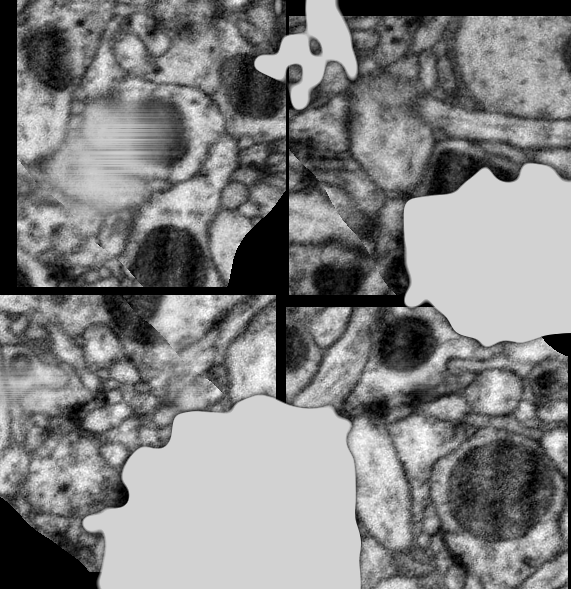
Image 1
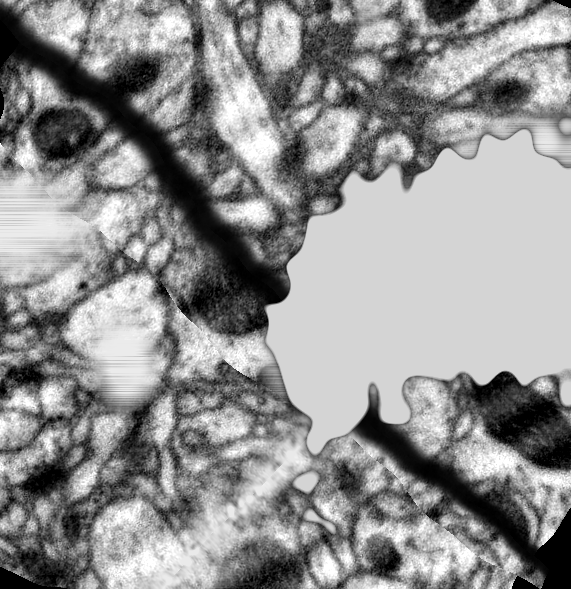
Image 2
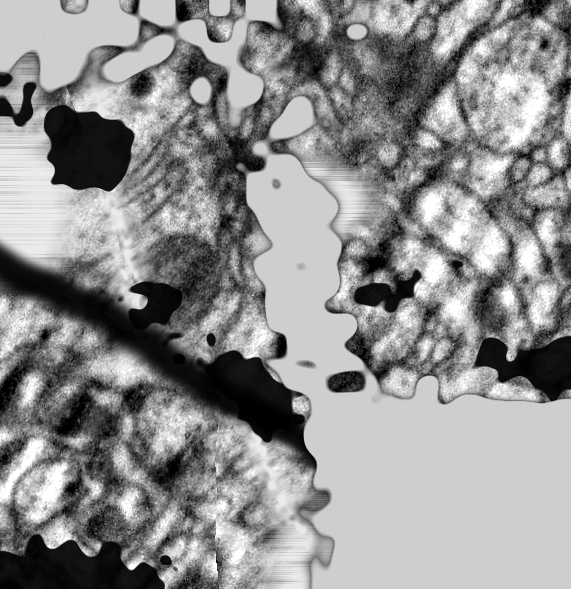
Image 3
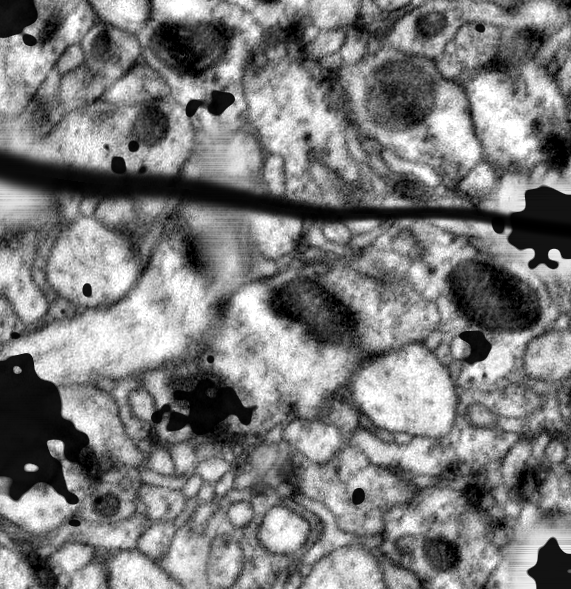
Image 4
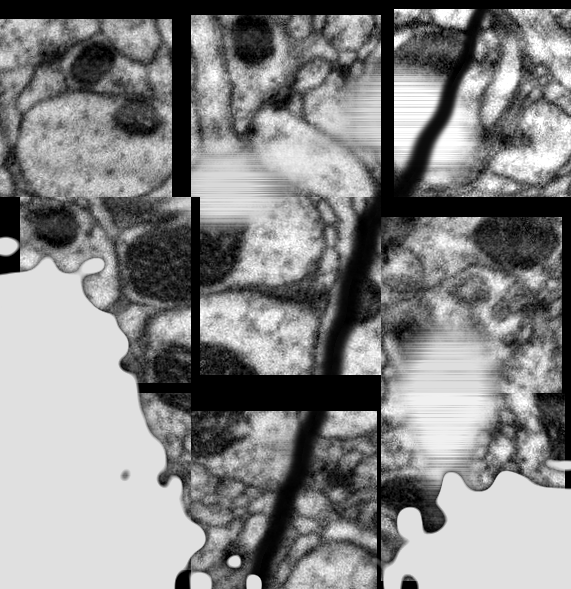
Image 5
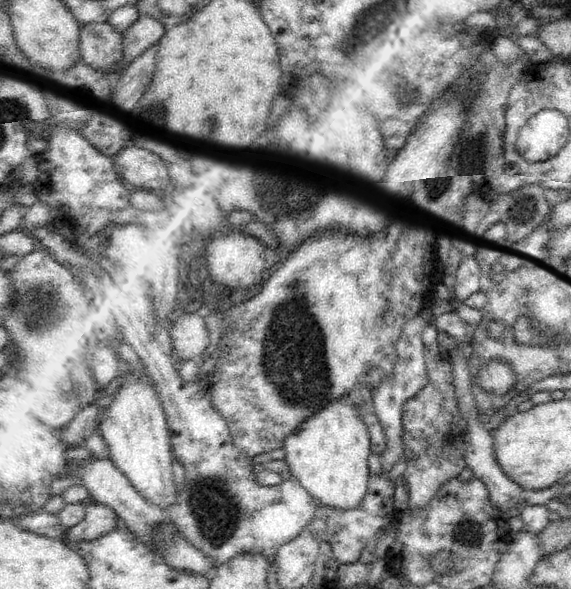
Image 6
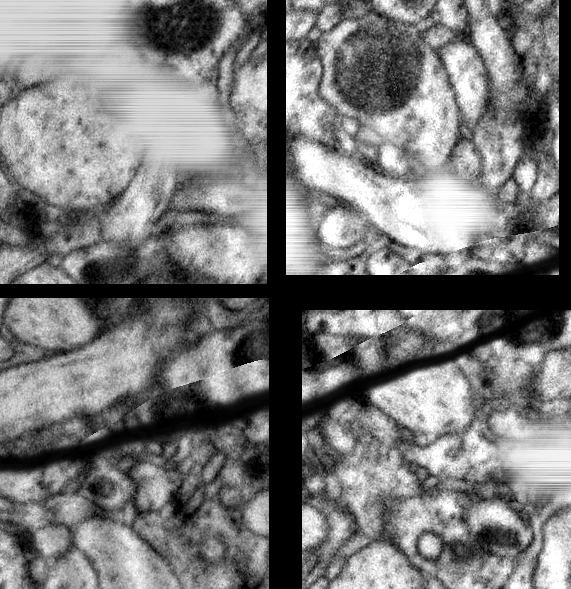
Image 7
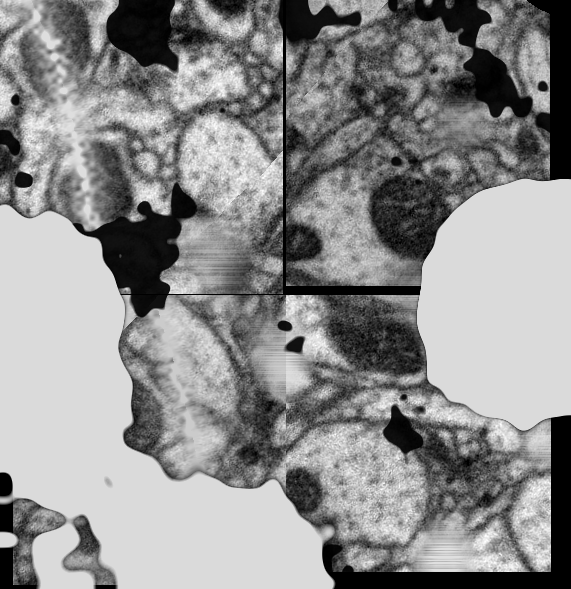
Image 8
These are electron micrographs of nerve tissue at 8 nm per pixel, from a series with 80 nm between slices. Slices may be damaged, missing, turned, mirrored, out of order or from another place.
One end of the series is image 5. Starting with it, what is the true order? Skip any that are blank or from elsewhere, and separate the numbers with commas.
5, 1, 8, 7, 4, 6, 3, 2

